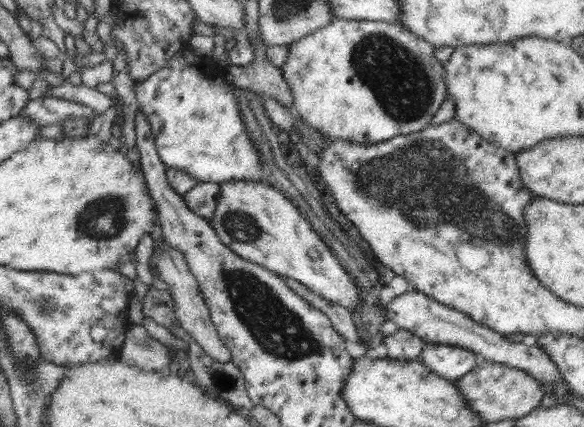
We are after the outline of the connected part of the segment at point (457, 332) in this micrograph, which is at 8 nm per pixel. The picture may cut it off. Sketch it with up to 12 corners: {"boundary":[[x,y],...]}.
{"boundary":[[412,289],[387,320],[427,344],[457,345],[487,361],[566,384],[537,343],[509,341]]}

